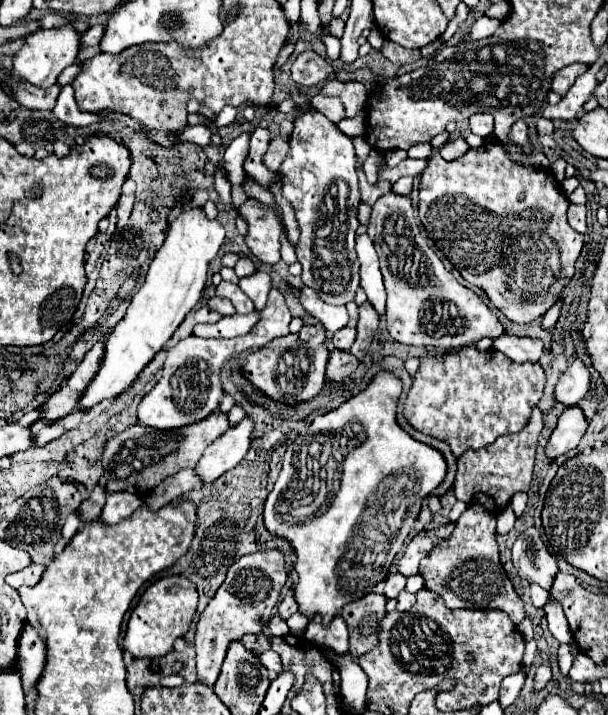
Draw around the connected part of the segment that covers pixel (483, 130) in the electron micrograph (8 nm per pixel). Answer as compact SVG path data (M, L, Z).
M473 114L469 118L469 128L473 134L481 138L489 138L493 134L493 116L491 114Z

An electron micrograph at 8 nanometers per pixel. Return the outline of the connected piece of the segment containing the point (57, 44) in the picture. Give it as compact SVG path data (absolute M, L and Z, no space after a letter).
M71 24L61 26L61 28L51 28L51 30L37 30L25 38L23 48L17 52L13 60L13 74L17 78L25 78L27 82L39 86L39 88L49 88L55 84L57 76L61 70L77 62L77 54L81 48L81 32L77 32Z

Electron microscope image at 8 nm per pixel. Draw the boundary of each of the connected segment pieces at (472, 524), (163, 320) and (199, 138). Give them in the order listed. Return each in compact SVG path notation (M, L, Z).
M471 504L457 520L455 534L443 540L419 566L425 576L425 588L435 590L449 608L499 608L509 614L513 624L525 618L521 596L515 592L499 562L495 540L495 514L481 504Z
M183 206L183 212L169 222L167 238L149 266L145 284L131 298L125 318L105 340L103 366L81 396L79 408L93 408L101 400L125 392L135 382L139 372L167 344L177 326L201 300L209 262L217 256L223 240L225 228L217 220L207 220L199 206Z
M187 126L181 130L179 140L189 140L189 142L197 142L201 146L209 146L211 144L211 130L207 126Z

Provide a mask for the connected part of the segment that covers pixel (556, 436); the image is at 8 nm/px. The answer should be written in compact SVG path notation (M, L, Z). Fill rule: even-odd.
M567 406L565 412L559 416L557 428L553 430L549 444L545 448L545 454L549 458L557 458L581 442L589 428L589 420L585 418L585 412L579 406Z

